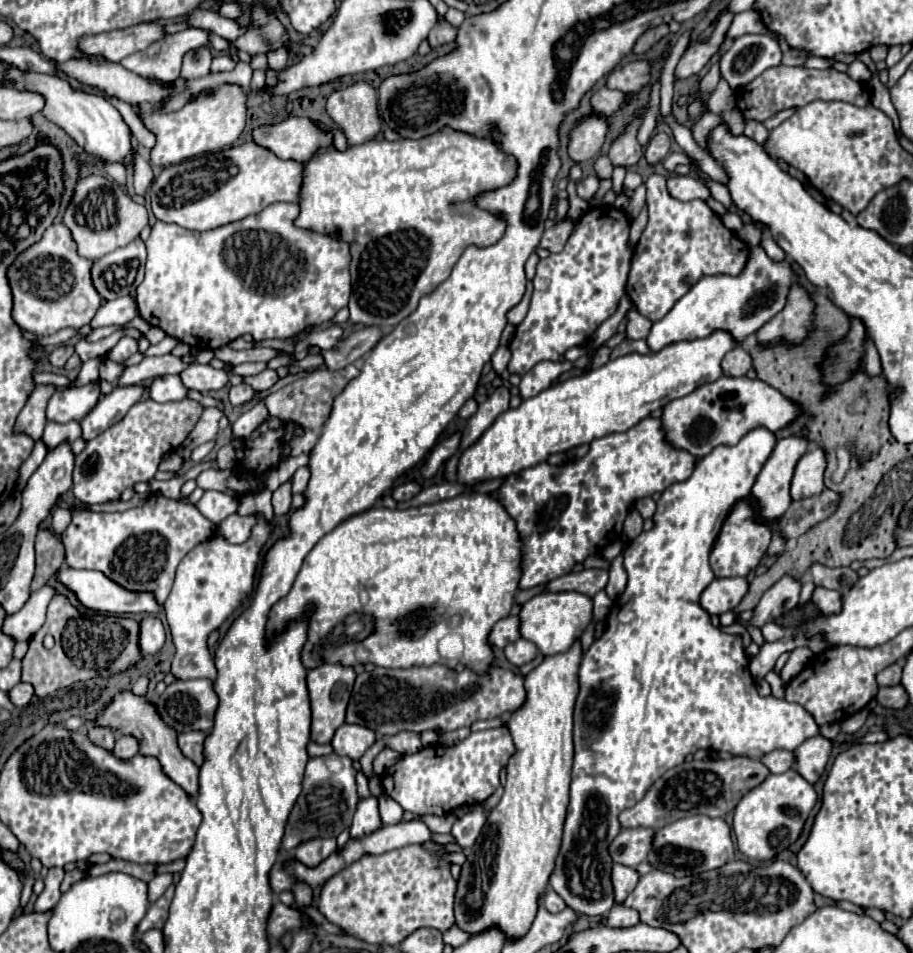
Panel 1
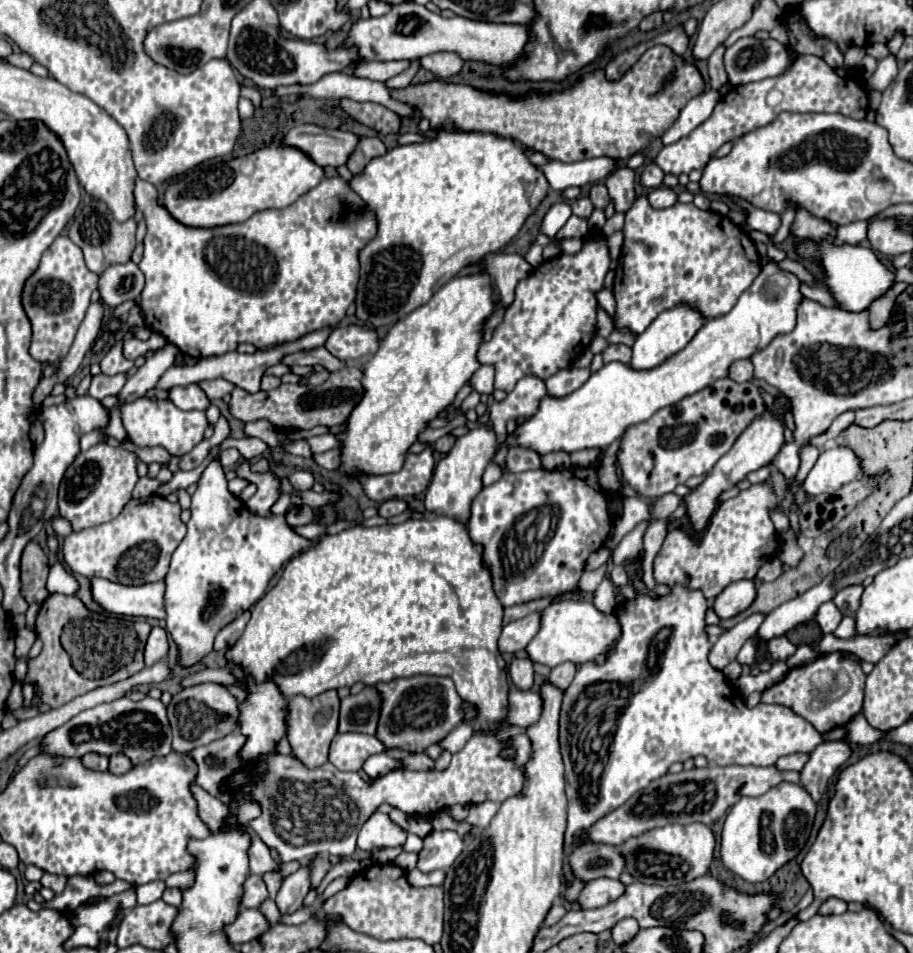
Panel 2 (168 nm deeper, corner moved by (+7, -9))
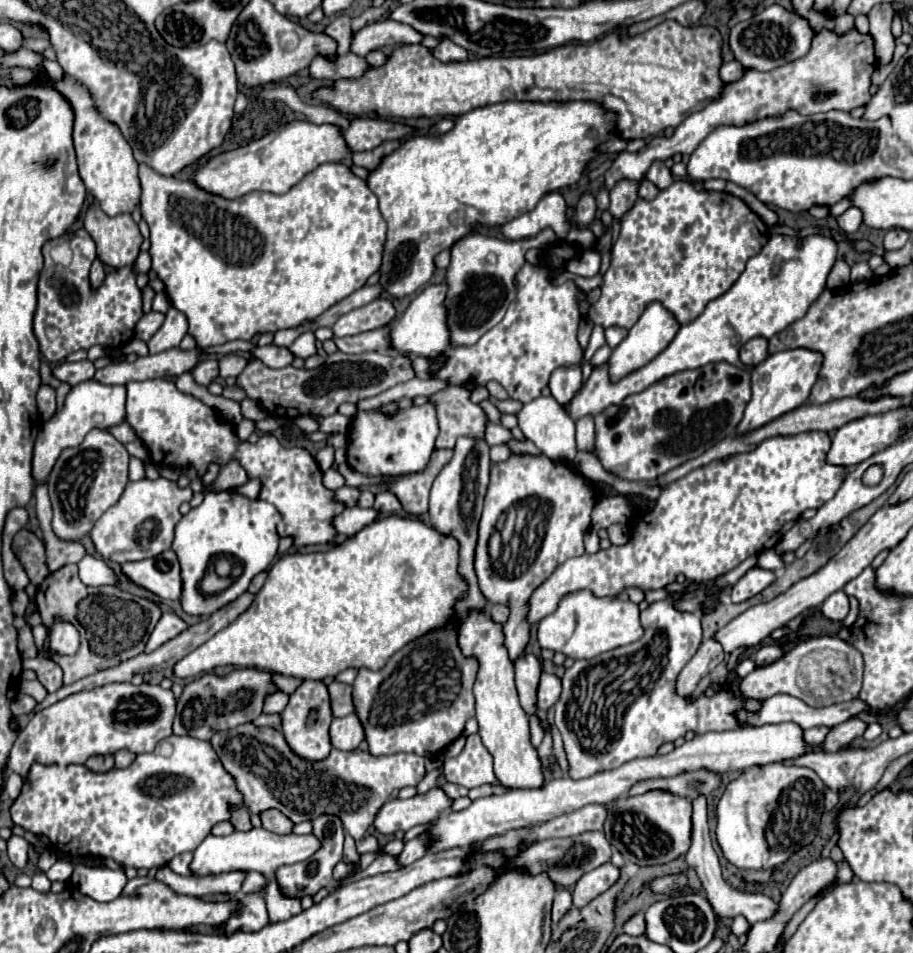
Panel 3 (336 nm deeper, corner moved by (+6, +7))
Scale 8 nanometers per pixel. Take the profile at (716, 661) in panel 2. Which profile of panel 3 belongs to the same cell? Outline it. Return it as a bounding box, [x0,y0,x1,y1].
[677,638,725,696]

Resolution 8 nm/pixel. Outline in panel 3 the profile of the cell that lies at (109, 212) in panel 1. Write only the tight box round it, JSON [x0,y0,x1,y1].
[83,200,143,268]

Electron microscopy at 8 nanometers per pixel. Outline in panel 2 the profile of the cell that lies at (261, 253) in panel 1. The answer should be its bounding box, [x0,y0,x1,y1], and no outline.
[134,176,378,358]

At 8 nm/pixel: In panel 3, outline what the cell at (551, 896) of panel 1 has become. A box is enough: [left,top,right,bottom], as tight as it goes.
[553,888,571,924]

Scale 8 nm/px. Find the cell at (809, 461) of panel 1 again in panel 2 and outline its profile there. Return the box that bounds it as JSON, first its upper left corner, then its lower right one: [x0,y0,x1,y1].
[804,446,862,496]

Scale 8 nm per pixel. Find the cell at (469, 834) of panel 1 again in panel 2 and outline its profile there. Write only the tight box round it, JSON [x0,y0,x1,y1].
[418,830,464,874]

